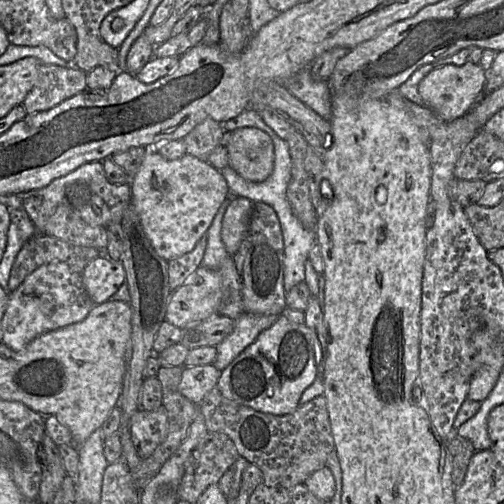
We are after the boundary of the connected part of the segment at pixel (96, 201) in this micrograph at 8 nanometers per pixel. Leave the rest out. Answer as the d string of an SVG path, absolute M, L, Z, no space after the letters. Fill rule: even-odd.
M94 161L53 180L46 187L21 195L21 202L23 210L30 217L38 233L58 238L49 234L47 230L55 226L65 226L68 222L85 222L103 227L114 222L121 223L123 214L131 202L131 184L111 183L105 174L103 162Z

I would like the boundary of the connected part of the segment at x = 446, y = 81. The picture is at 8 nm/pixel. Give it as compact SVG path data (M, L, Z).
M466 63L458 66L447 64L428 73L419 84L424 105L431 108L444 122L453 121L466 114L484 95L487 71L480 64Z

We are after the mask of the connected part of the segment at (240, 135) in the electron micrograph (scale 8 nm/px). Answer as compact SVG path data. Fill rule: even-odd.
M255 127L231 132L228 145L229 166L251 182L263 182L273 172L274 144L271 137Z

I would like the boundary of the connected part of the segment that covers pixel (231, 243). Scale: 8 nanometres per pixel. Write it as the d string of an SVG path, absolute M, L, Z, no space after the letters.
M237 196L230 201L226 209L222 220L221 238L231 256L238 251L246 235L253 204L250 199Z

